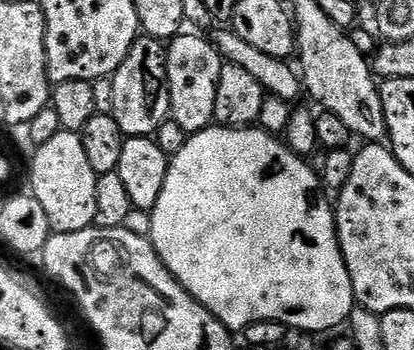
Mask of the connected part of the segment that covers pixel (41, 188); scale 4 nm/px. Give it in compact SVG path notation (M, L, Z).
M61 130L52 140L48 140L43 146L33 151L34 159L30 162L30 186L29 193L36 200L40 200L40 208L48 215L48 224L55 234L67 234L68 232L80 232L89 230L94 225L96 216L96 184L98 174L92 172L92 164L88 164L88 156L84 153L81 133L73 130Z

